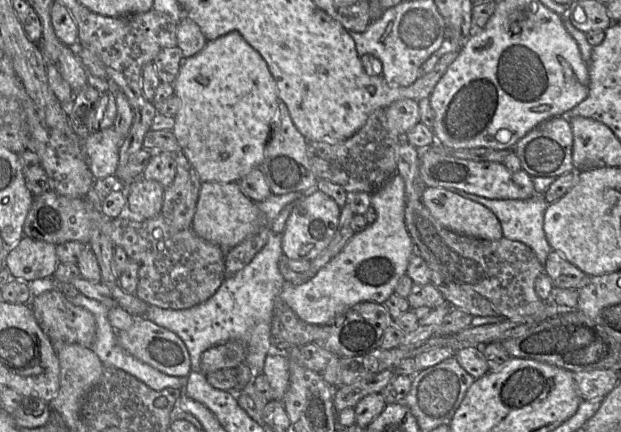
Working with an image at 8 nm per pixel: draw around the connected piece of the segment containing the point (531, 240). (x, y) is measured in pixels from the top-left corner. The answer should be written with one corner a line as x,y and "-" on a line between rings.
450,189
460,196
478,202
489,208
499,219
503,236
528,245
536,254
539,262
544,265
552,248
544,232
544,215
548,202
543,195
535,195
528,199
488,199
459,189

